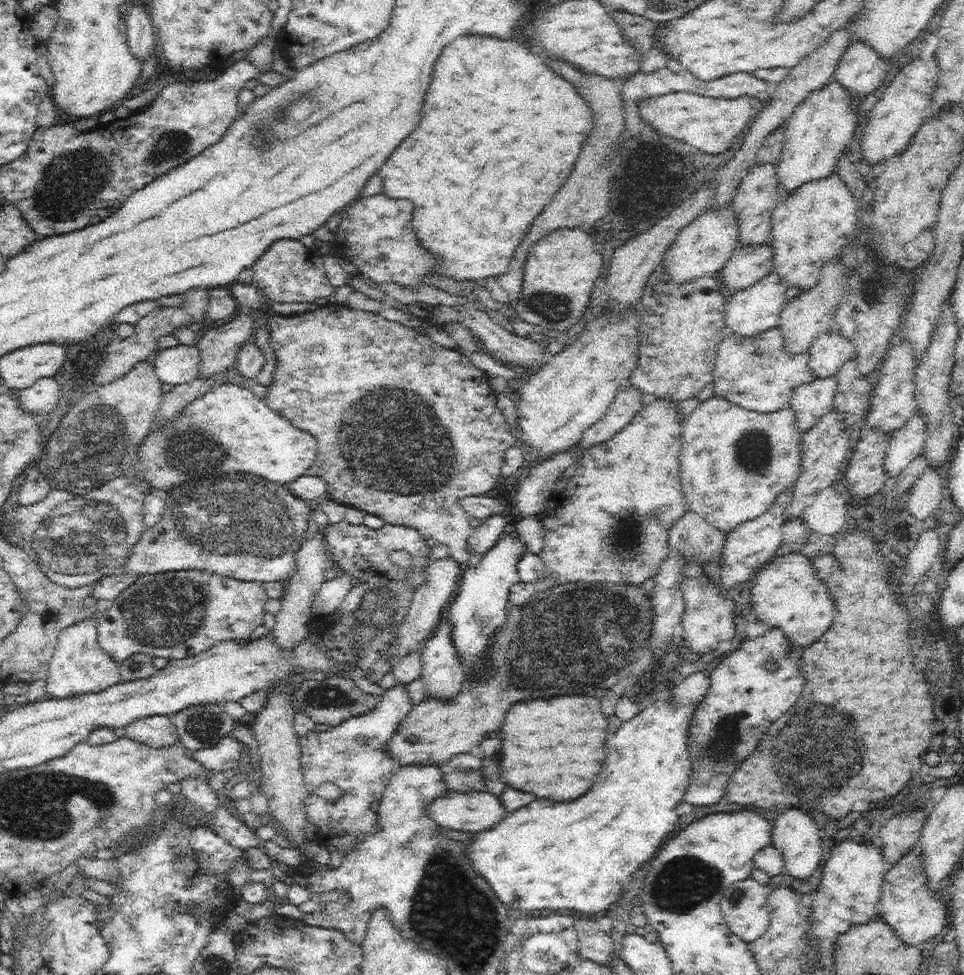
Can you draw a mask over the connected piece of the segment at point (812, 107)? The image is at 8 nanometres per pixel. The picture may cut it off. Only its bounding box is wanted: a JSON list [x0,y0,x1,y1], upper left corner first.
[777,76,858,192]

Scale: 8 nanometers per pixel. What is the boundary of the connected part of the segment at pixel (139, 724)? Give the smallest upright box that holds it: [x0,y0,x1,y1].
[122,714,177,748]

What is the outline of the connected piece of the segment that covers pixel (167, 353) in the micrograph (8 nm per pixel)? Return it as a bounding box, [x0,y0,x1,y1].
[154,344,200,383]

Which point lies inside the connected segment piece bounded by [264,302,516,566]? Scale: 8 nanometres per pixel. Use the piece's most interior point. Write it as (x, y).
(361, 386)

